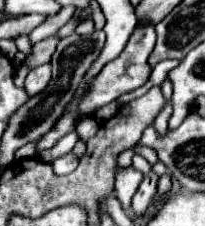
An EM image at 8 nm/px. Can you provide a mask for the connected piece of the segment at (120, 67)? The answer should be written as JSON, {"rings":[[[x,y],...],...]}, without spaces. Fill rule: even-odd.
{"rings":[[[144,27],[144,29],[134,29],[134,33],[130,35],[130,41],[126,43],[122,55],[118,55],[116,59],[112,59],[110,63],[106,63],[106,67],[102,67],[102,71],[98,73],[98,77],[94,79],[94,83],[90,85],[90,91],[86,93],[86,97],[80,101],[80,107],[78,107],[78,117],[82,115],[90,115],[94,113],[96,109],[116,101],[120,95],[124,93],[130,93],[138,87],[142,87],[150,73],[152,73],[152,67],[148,65],[148,55],[152,53],[154,49],[154,41],[156,41],[156,33],[154,33],[154,27]]]}

